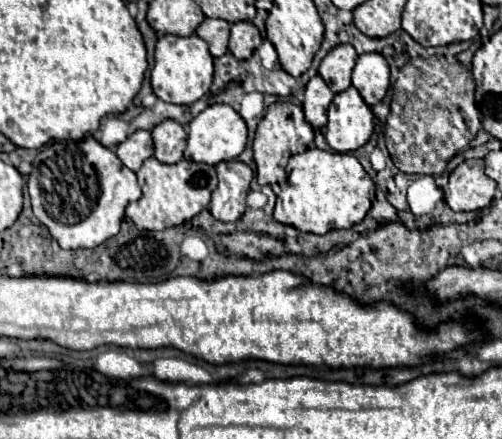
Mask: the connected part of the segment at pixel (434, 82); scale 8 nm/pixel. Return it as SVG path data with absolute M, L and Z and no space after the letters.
M430 55L410 59L394 83L390 115L384 129L384 141L394 165L408 175L442 175L448 161L468 147L482 127L474 94L470 69L456 57Z

